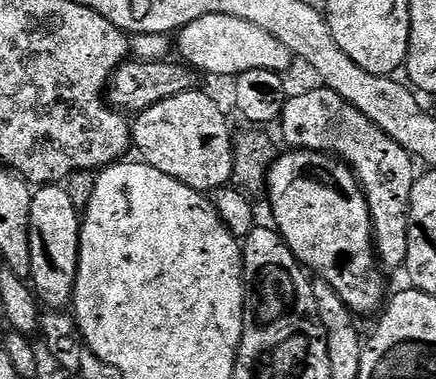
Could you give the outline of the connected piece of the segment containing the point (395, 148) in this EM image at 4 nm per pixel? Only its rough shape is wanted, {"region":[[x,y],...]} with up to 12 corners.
{"region":[[324,86],[284,101],[290,149],[348,164],[375,255],[404,265],[414,157]]}

